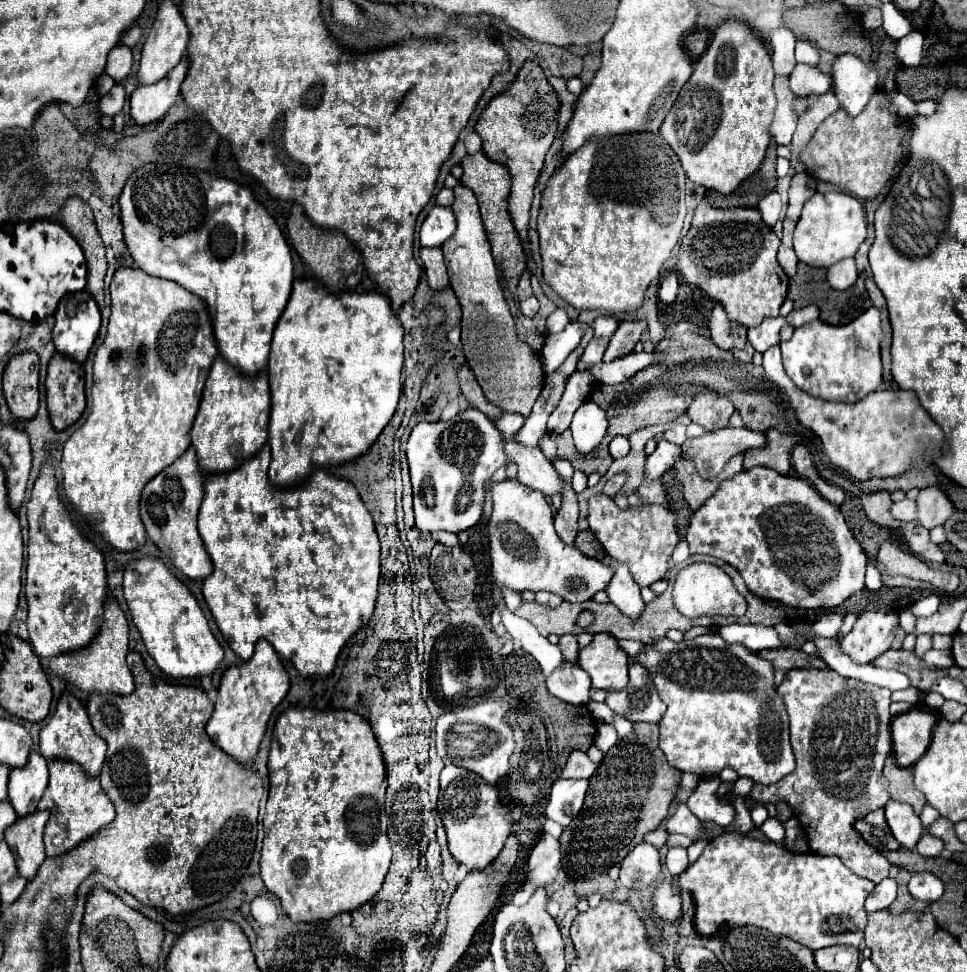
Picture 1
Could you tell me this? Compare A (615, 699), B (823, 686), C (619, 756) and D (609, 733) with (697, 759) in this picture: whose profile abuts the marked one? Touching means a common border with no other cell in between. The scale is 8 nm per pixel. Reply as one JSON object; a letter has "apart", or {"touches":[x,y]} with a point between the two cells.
{"A":{"touches":[654,687]},"B":{"touches":[789,740]},"C":{"touches":[663,752]},"D":"apart"}

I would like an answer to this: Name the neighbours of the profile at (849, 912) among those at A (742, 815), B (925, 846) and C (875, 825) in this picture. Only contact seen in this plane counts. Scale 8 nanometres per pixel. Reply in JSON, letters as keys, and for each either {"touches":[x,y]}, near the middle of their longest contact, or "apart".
{"A":{"touches":[732,831]},"B":"apart","C":"apart"}

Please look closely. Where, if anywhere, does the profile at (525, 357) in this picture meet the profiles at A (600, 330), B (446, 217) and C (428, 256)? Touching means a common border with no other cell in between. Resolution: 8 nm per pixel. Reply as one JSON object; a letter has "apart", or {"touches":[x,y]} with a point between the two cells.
{"A":"apart","B":{"touches":[455,225]},"C":{"touches":[445,265]}}

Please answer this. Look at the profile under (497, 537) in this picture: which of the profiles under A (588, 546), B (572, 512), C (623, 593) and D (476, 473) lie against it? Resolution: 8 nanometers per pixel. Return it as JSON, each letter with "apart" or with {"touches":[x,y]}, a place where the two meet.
{"A":{"touches":[586,554]},"B":{"touches":[558,534]},"C":{"touches":[611,573]},"D":{"touches":[485,486]}}

